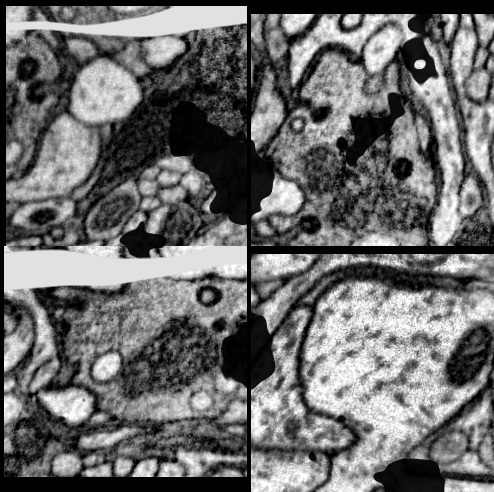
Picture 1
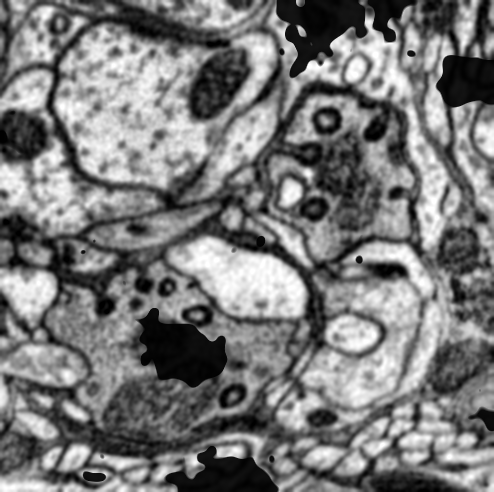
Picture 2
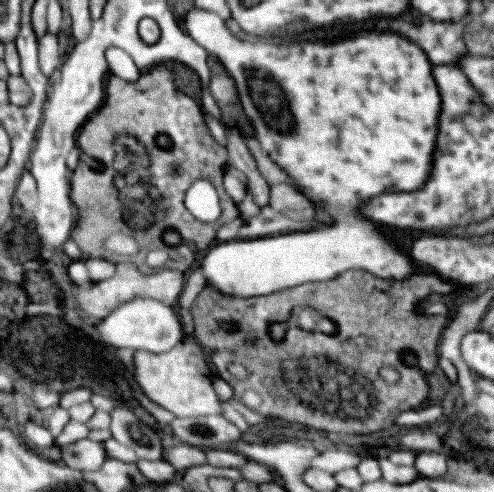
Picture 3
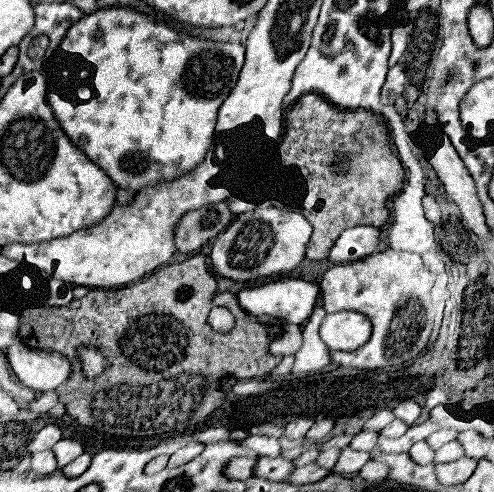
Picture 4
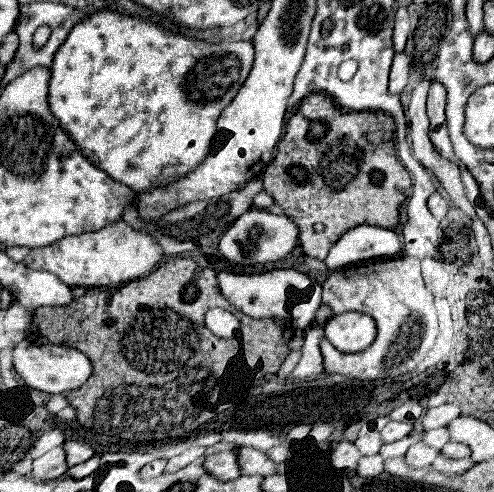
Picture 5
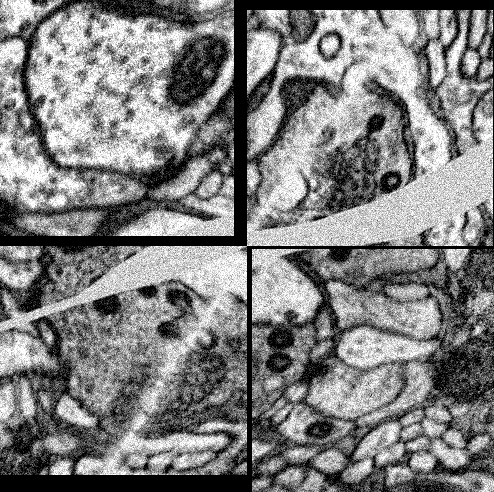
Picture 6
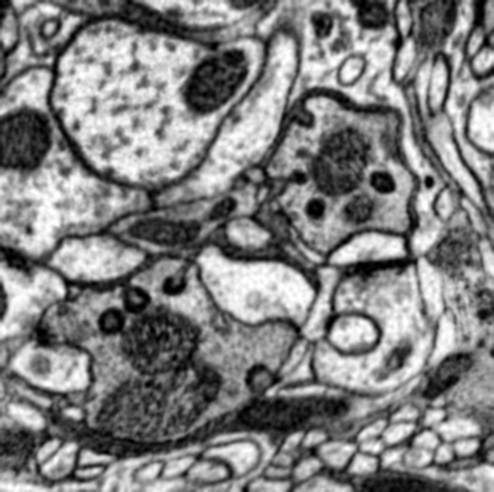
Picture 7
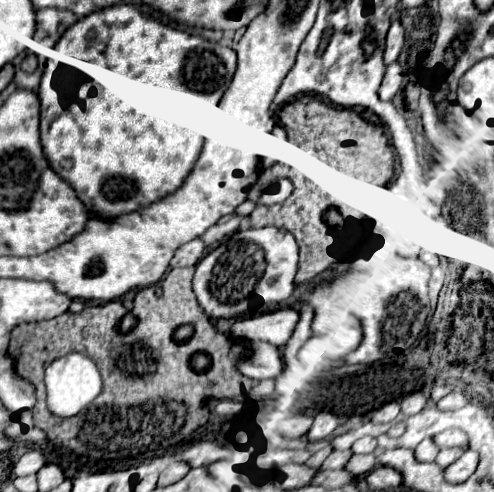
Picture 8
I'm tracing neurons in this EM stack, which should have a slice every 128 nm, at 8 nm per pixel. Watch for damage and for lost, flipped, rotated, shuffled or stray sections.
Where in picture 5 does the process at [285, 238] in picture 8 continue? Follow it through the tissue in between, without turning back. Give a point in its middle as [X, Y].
[278, 236]

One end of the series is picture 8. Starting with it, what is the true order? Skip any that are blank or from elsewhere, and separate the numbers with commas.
8, 4, 5, 7, 2, 6, 3, 1

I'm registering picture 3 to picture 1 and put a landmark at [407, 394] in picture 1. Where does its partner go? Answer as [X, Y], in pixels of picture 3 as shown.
[335, 157]

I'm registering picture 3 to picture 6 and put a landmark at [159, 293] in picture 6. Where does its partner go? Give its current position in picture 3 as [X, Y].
[336, 287]

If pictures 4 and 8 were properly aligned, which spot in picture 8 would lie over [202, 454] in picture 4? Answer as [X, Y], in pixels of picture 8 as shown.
[189, 478]

